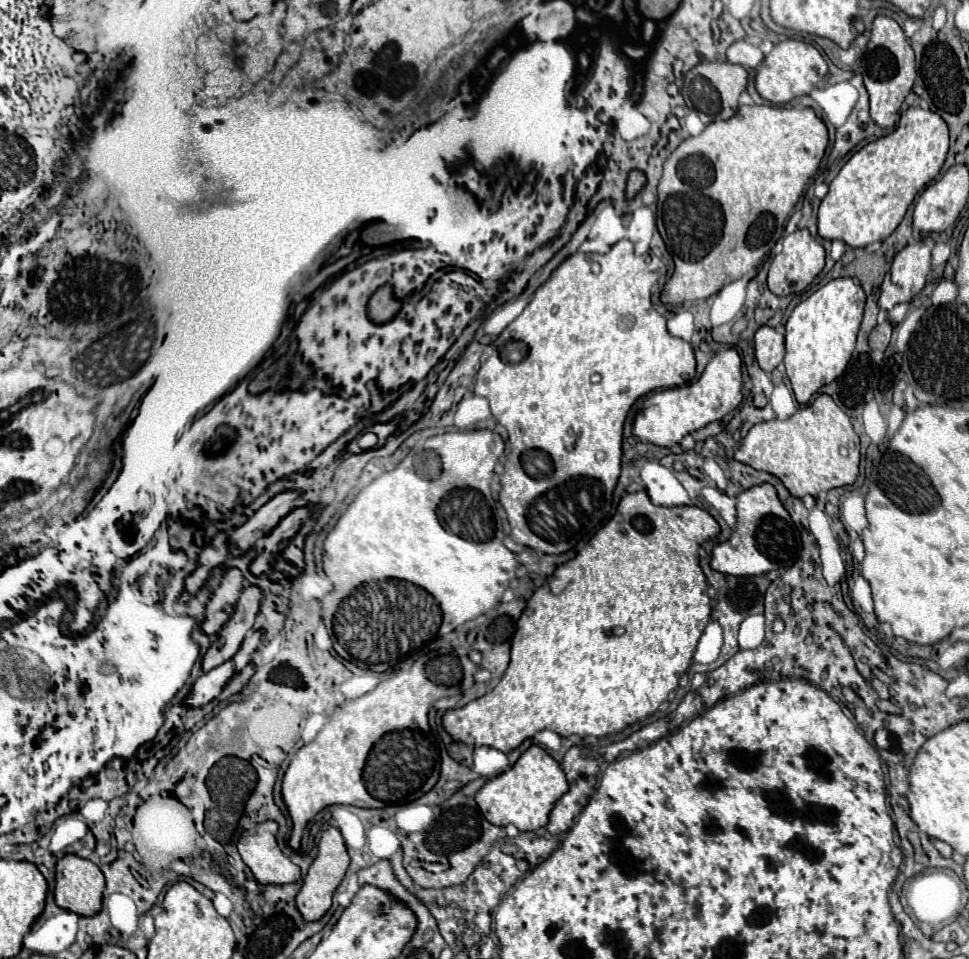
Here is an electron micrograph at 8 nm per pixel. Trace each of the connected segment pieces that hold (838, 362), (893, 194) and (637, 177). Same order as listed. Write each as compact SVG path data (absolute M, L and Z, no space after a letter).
M836 278L792 310L786 322L784 364L800 404L808 404L816 390L820 390L824 384L830 384L844 372L856 344L864 302L864 288L854 278Z
M908 108L902 114L902 120L894 132L882 136L862 150L858 150L838 172L838 176L830 184L830 192L822 200L818 208L818 234L826 240L842 240L852 248L868 246L876 240L888 238L898 224L902 222L908 206L916 198L916 194L932 182L944 166L948 154L948 124L932 110L922 108Z
M634 170L634 172L630 172L630 178L628 178L628 196L632 198L642 186L646 184L646 176L642 174L642 172L638 172L638 170Z

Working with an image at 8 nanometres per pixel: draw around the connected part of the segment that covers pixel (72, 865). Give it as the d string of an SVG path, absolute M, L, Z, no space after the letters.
M66 854L56 866L56 904L80 916L100 912L104 876L100 868L76 854Z

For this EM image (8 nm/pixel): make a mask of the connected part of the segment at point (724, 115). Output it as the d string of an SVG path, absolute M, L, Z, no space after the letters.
M702 62L686 74L686 82L690 82L696 76L710 80L712 86L720 92L720 98L722 98L720 114L716 114L716 116L702 114L704 122L728 120L730 116L734 116L736 110L738 110L738 98L746 90L744 68L740 64L730 64L730 62Z

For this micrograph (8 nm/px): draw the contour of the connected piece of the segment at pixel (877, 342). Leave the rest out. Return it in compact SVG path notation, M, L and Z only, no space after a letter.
M888 322L878 324L870 333L870 349L872 350L886 350L890 344L892 336L892 326Z

